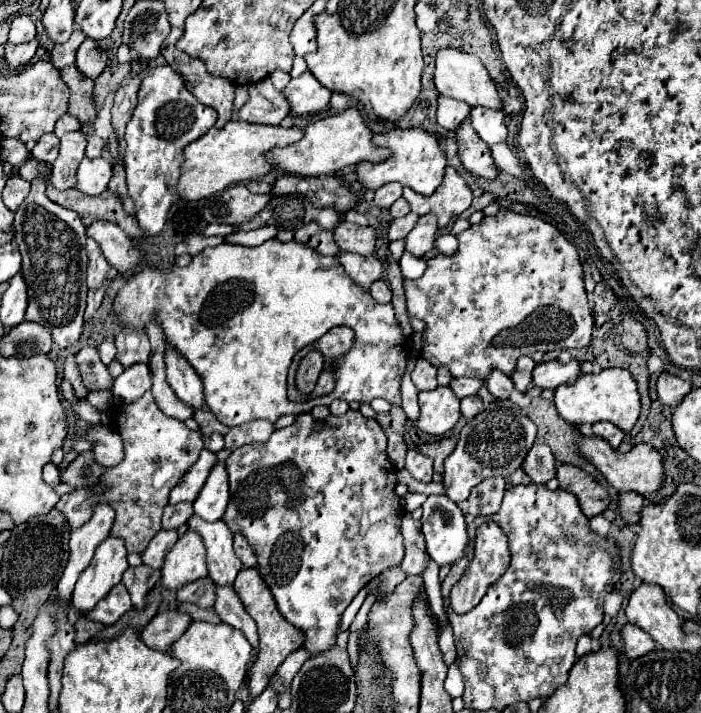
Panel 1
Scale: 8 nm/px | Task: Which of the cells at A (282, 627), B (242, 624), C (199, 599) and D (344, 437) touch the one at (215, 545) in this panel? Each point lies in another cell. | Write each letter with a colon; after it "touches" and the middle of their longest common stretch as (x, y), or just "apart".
A: touches (236, 576)
B: touches (224, 585)
C: touches (212, 580)
D: touches (227, 526)

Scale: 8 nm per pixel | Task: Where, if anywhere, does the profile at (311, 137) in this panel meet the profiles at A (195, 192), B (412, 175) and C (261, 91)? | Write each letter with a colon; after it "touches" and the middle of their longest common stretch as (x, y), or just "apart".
A: touches (280, 147)
B: touches (378, 146)
C: apart

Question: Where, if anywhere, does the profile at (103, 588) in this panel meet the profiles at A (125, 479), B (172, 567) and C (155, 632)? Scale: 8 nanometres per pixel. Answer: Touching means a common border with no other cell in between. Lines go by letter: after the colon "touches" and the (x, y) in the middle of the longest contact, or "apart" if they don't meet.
A: touches (121, 539)
B: apart
C: apart

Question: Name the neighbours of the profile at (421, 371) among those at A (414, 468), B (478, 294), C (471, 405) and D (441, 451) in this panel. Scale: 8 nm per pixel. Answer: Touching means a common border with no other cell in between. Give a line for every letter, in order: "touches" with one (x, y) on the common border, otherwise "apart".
A: apart
B: touches (428, 360)
C: apart
D: apart

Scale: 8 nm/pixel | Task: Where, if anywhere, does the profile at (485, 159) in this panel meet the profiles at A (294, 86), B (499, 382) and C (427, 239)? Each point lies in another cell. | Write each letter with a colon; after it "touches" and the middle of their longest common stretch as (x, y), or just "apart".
A: apart
B: apart
C: apart

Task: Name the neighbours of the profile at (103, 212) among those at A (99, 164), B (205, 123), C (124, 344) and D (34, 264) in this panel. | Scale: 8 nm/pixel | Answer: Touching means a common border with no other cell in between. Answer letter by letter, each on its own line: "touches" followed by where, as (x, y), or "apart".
A: touches (88, 193)
B: touches (140, 226)
C: apart
D: touches (64, 206)

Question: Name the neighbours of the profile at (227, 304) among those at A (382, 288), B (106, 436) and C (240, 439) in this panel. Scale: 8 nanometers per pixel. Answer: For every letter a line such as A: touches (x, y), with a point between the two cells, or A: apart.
A: touches (376, 301)
B: apart
C: touches (253, 420)

